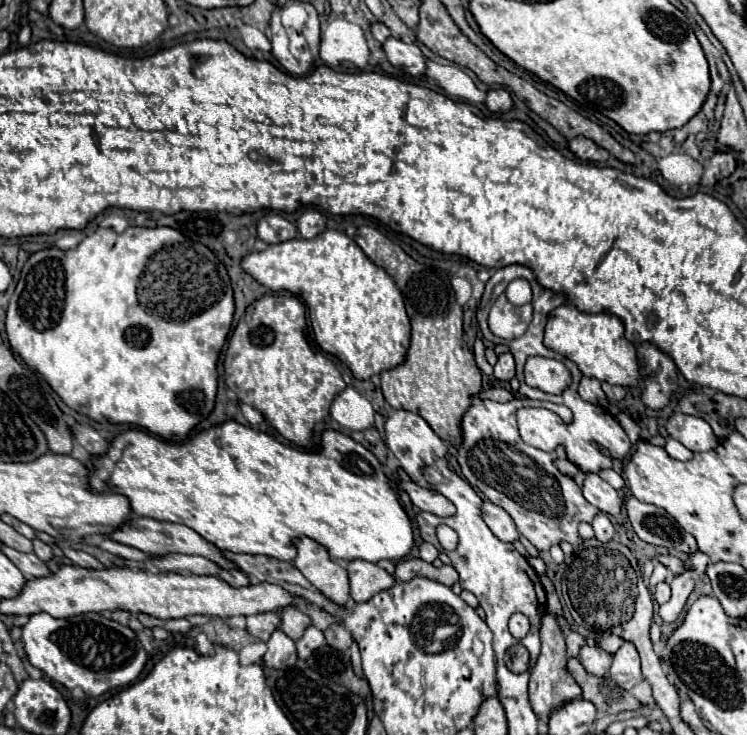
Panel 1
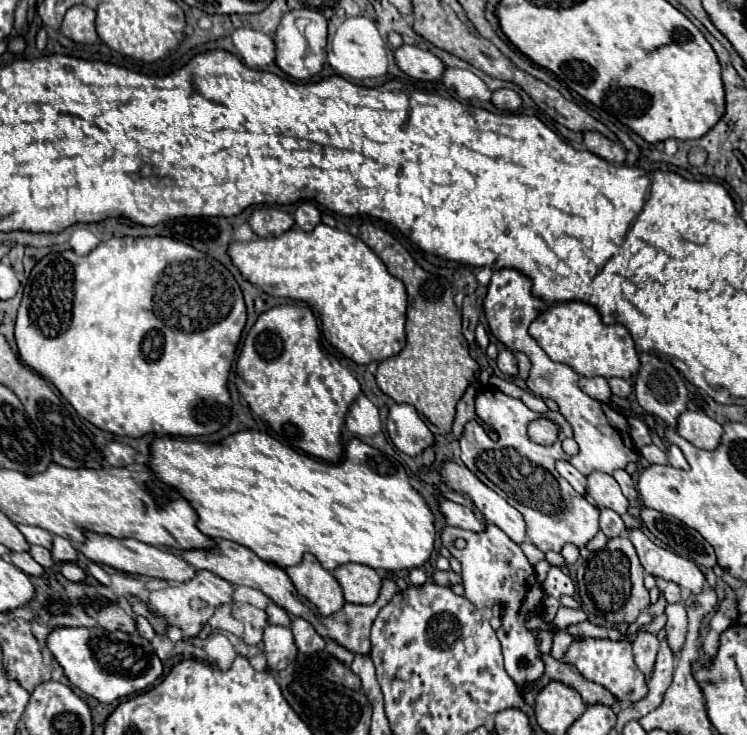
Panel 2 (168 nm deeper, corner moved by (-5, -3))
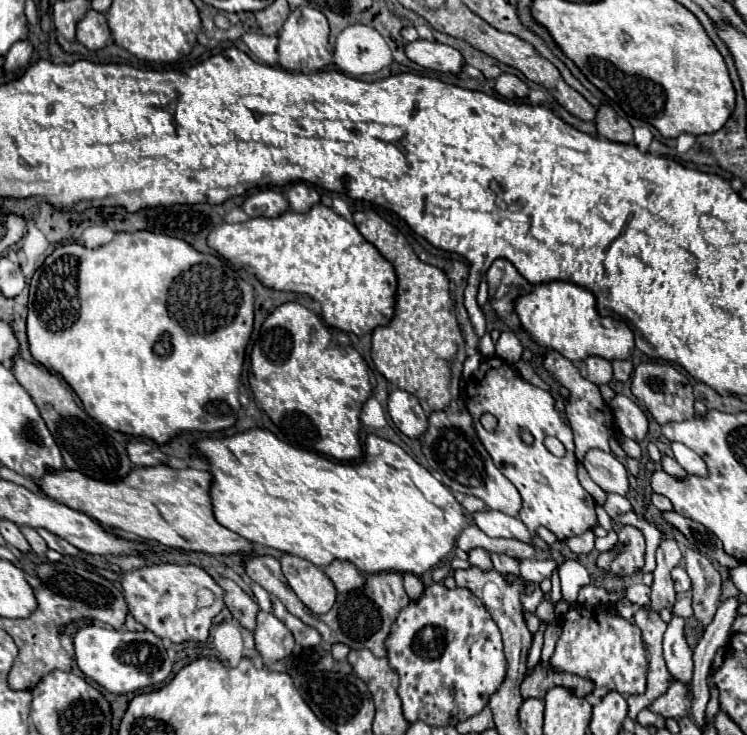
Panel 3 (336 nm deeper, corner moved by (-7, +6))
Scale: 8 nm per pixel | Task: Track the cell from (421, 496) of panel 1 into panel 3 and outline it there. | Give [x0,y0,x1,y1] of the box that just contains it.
[472,510,534,546]

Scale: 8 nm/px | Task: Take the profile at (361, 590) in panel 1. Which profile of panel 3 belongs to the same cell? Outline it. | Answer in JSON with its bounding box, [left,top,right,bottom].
[322,560,366,592]

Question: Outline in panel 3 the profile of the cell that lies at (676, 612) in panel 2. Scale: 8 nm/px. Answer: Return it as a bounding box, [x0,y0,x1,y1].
[664,618,692,694]

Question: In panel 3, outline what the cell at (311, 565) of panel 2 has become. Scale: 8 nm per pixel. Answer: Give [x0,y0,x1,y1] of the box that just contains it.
[280,554,336,614]

